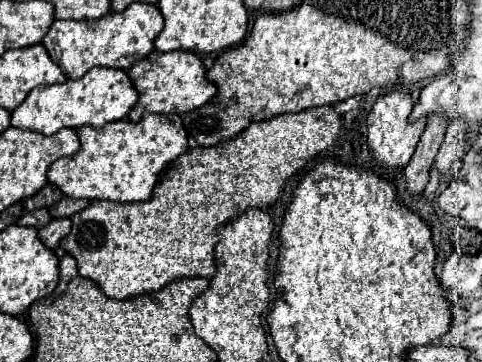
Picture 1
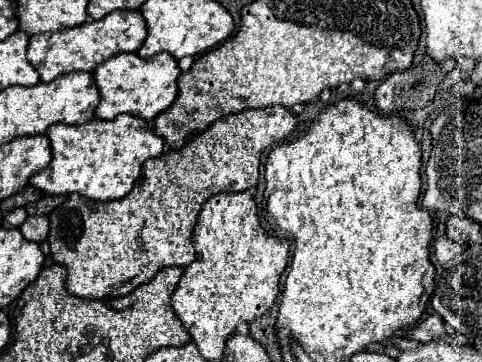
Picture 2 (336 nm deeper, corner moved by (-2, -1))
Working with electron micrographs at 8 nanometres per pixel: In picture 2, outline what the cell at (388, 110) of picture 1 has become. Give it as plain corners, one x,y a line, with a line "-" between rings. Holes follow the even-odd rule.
424,56
424,60
418,66
412,66
404,72
390,74
374,92
374,100
380,112
392,114
392,112
404,112
404,110
416,110
422,106
428,106
434,100
434,94
440,86
440,82
456,68
456,60
446,60
442,64
434,62
430,56

